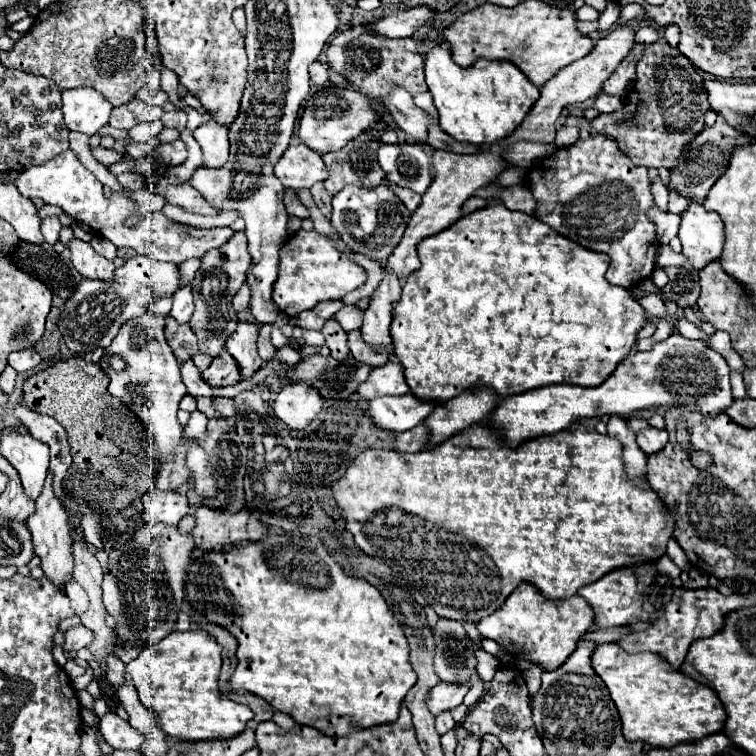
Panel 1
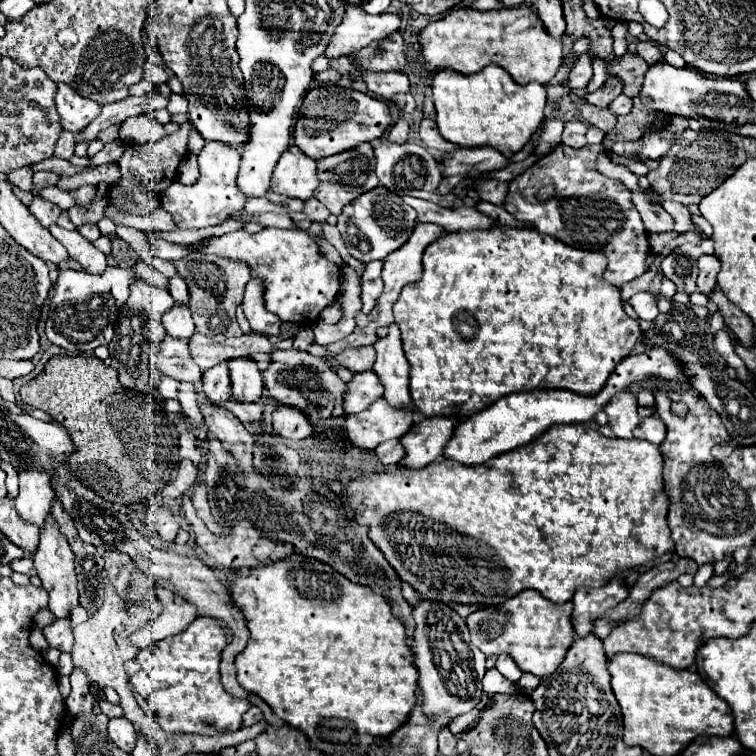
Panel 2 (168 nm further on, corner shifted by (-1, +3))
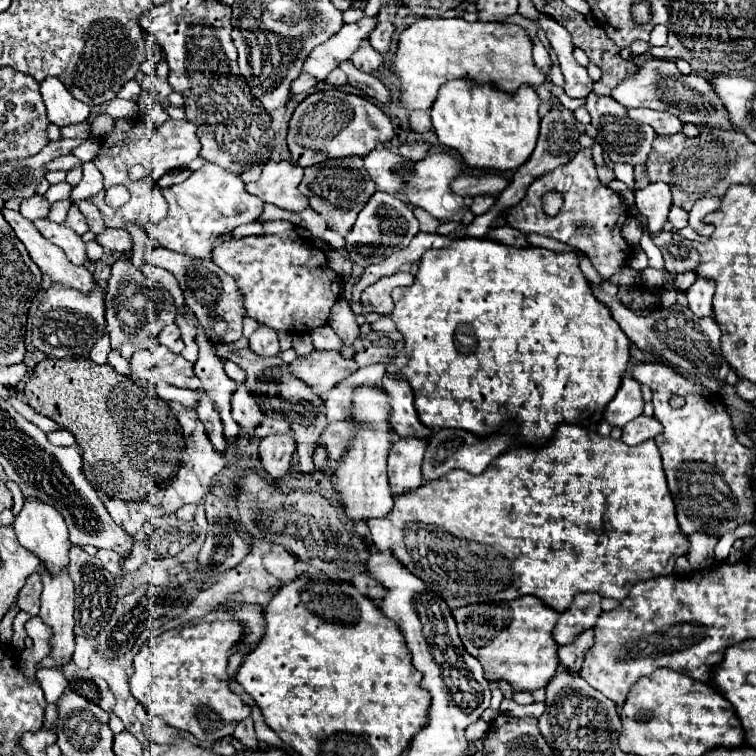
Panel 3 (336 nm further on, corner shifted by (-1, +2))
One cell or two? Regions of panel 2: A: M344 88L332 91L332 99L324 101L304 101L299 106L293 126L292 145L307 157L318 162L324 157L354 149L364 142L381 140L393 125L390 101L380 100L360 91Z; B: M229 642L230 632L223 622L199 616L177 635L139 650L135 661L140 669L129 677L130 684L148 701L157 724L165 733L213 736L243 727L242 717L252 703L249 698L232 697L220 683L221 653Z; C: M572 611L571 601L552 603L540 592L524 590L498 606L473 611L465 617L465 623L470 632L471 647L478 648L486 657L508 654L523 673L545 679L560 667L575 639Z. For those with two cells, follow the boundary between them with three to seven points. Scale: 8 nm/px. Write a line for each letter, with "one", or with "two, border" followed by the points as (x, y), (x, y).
A: one
B: one
C: one

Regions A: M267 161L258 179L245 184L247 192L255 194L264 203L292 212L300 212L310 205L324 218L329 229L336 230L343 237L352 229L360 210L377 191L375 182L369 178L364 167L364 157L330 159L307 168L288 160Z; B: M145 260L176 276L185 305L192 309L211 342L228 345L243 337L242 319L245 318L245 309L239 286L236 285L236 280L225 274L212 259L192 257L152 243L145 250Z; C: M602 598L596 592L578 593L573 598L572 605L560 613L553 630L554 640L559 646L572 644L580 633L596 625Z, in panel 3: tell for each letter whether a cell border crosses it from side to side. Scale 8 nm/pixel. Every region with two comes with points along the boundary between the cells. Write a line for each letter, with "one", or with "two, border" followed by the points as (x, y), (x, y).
A: two, border (305, 168), (298, 184), (298, 190), (307, 198), (309, 204)
B: one
C: one

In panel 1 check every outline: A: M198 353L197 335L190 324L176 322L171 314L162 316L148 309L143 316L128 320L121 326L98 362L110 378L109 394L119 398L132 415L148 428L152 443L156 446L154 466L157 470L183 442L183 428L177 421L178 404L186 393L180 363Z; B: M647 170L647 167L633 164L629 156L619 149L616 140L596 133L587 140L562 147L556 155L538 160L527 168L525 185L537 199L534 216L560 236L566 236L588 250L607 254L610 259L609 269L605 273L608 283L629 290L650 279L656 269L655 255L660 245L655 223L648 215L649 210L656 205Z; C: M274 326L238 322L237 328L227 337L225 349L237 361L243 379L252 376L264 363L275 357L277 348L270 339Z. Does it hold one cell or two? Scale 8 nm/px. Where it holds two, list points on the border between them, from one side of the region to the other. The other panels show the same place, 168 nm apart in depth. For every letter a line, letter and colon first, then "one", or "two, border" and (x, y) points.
A: two, border (166, 316), (163, 326), (164, 338), (179, 363)
B: one
C: two, border (258, 325), (255, 344), (258, 355), (264, 362)

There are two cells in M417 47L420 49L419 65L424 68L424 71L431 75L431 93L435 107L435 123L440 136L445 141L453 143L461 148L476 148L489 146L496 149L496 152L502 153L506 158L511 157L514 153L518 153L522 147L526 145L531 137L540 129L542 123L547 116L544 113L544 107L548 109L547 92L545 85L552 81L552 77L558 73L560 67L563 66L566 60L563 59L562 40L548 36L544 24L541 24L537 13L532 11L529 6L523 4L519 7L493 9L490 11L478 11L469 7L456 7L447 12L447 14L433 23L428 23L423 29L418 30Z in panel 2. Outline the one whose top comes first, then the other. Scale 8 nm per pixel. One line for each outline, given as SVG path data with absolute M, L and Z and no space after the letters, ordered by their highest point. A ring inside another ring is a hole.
M523 4L519 7L478 11L469 7L456 7L433 23L428 23L418 30L417 47L420 49L419 65L428 75L435 75L441 70L450 70L461 75L479 73L489 65L498 65L509 74L509 77L518 85L531 82L545 86L552 81L566 60L563 59L562 40L548 36L544 24L541 24L537 13Z
M489 65L471 75L441 70L431 80L430 96L440 136L461 148L489 146L509 158L523 149L547 116L546 87L535 82L518 85L498 65Z

